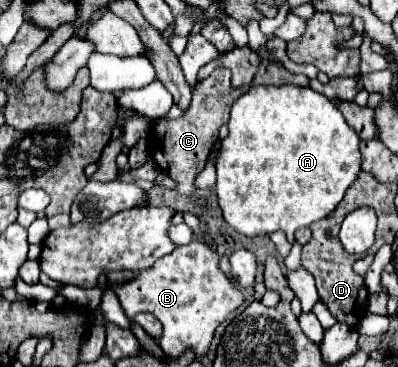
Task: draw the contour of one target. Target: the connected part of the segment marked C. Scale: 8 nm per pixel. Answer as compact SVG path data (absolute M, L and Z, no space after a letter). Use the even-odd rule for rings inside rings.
M220 67L214 69L214 73L200 81L194 95L190 109L182 115L182 119L158 119L152 125L150 131L150 149L152 149L152 159L154 163L166 171L174 181L178 181L178 193L180 195L196 195L194 187L194 177L204 169L212 143L218 137L220 125L228 123L230 119L230 107L232 103L244 95L246 87L232 87L230 83L230 71ZM160 141L160 145L158 145Z

